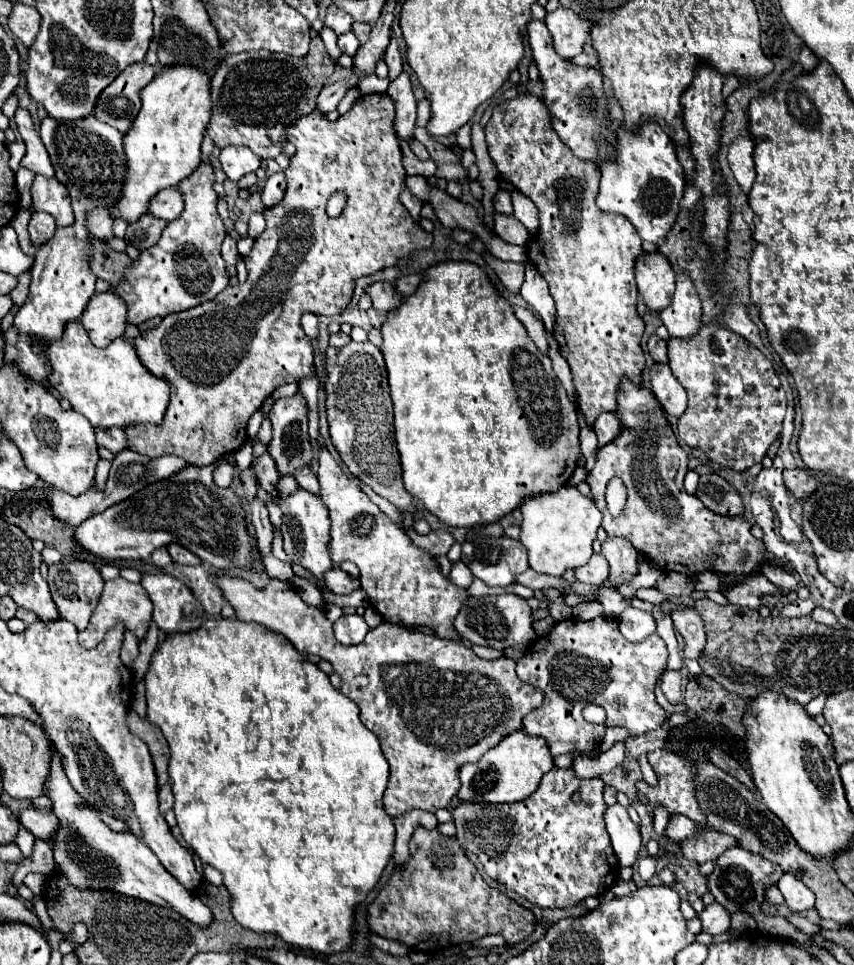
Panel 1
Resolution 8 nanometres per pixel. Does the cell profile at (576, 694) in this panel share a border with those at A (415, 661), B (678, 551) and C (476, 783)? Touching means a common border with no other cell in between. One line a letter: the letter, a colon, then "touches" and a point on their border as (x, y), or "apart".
A: touches (534, 687)
B: apart
C: touches (542, 737)

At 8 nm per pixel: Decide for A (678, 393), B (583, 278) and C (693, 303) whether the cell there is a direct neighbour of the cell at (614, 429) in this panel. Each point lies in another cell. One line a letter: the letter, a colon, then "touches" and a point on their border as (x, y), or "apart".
A: apart
B: touches (602, 414)
C: apart

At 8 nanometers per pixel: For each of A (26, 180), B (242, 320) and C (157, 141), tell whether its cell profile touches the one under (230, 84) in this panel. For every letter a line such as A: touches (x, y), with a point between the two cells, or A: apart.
A: apart
B: touches (295, 121)
C: touches (210, 105)

